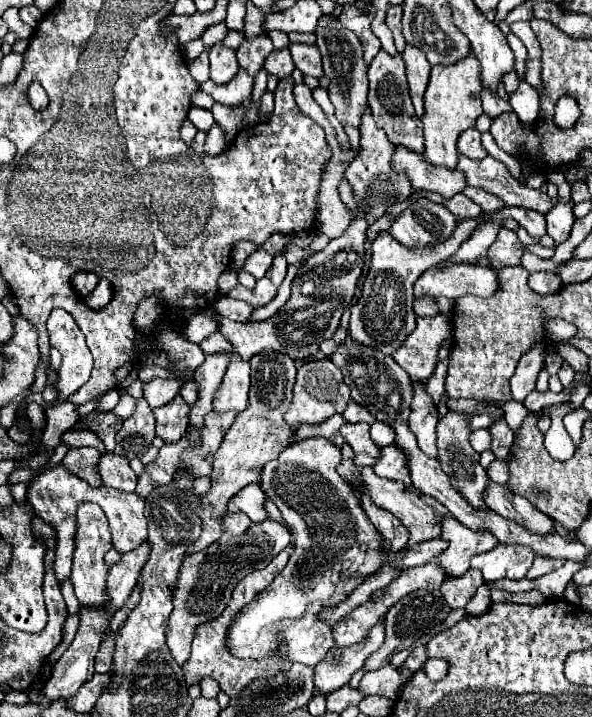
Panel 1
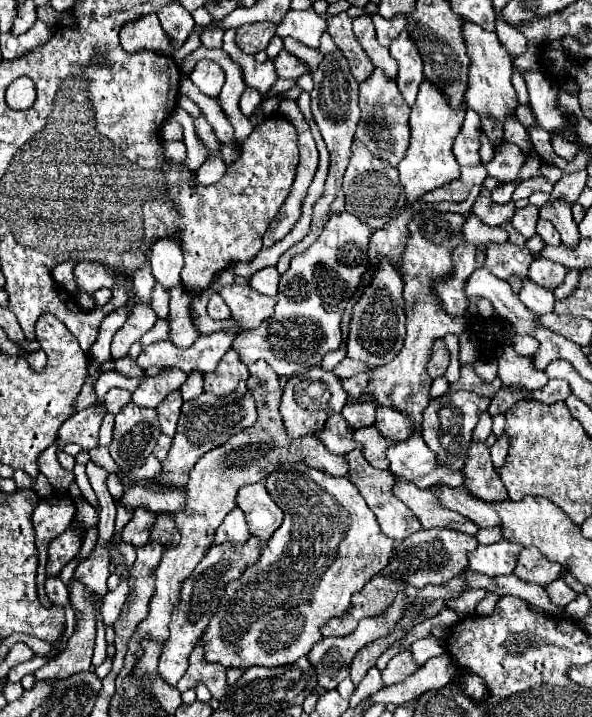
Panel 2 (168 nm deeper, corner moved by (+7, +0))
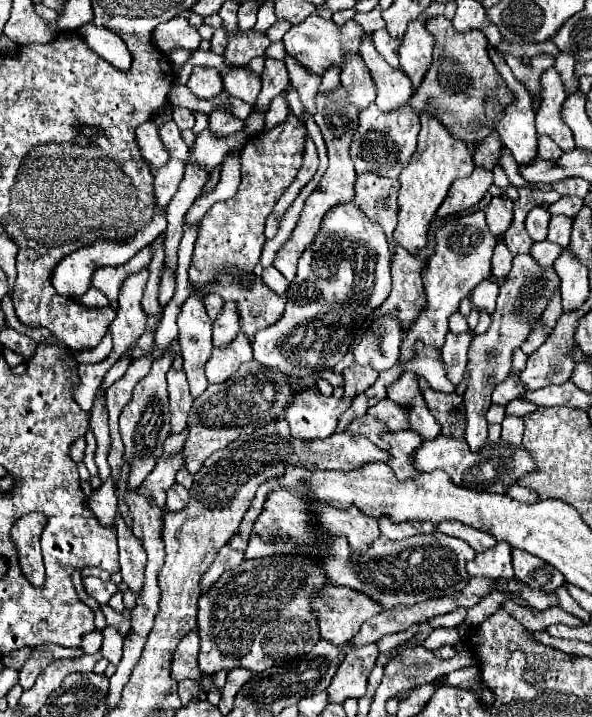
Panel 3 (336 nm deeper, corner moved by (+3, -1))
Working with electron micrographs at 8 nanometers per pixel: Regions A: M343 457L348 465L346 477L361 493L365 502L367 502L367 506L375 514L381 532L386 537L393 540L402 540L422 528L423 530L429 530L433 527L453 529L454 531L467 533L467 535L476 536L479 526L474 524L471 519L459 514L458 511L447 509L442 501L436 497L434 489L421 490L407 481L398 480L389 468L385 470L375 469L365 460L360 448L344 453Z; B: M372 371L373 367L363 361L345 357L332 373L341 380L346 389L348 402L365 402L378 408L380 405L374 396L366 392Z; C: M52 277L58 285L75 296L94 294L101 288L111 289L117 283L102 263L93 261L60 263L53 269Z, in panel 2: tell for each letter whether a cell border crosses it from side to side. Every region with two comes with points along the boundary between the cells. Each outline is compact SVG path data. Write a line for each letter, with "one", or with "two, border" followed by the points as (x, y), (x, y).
A: two, border (397, 479), (391, 486), (390, 492), (414, 514), (422, 527)
B: two, border (368, 366), (361, 372), (341, 380)
C: two, border (77, 262), (72, 270), (76, 285), (75, 294)

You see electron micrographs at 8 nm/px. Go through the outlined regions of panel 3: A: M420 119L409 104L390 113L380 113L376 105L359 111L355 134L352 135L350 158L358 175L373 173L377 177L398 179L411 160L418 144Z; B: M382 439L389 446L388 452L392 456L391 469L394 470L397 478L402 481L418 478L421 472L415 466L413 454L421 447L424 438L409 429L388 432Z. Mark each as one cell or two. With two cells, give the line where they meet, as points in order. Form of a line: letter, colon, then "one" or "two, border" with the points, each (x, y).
A: one
B: one

